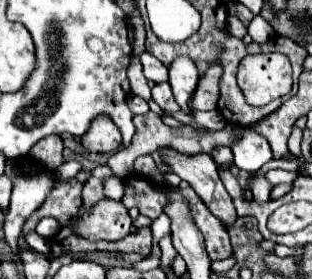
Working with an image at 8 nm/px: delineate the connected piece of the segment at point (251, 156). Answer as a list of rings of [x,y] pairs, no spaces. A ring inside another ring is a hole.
[[[249,128],[235,130],[235,140],[231,144],[231,150],[235,156],[235,166],[247,170],[249,174],[255,174],[257,170],[263,168],[263,164],[267,164],[273,158],[267,138]]]

